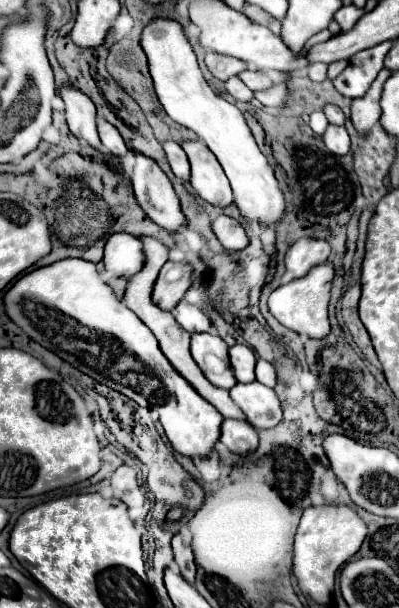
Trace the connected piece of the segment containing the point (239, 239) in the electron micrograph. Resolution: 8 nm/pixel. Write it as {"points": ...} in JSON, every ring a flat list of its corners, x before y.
{"points":[[221,214,213,222,213,232,219,238,219,242,223,244,223,248,227,248,227,250,243,250,249,246,249,240,247,240,243,226,231,216]]}

